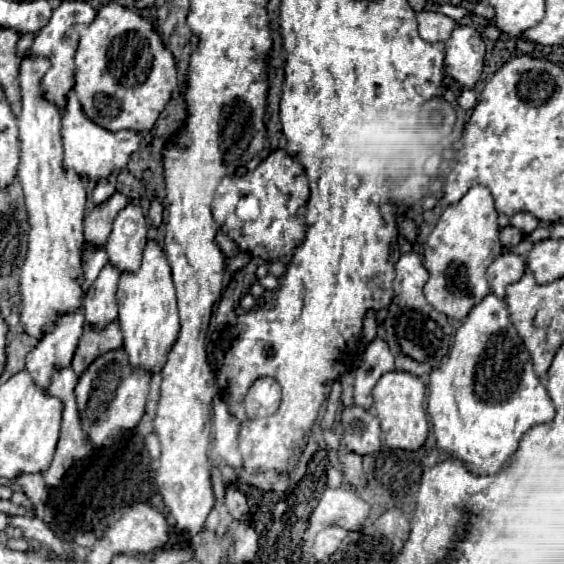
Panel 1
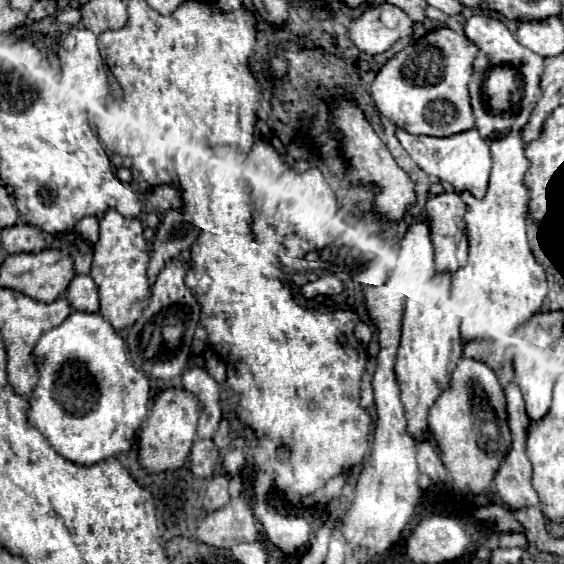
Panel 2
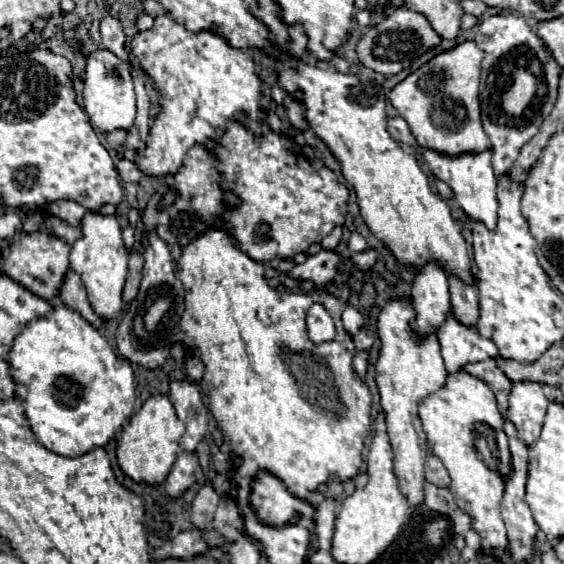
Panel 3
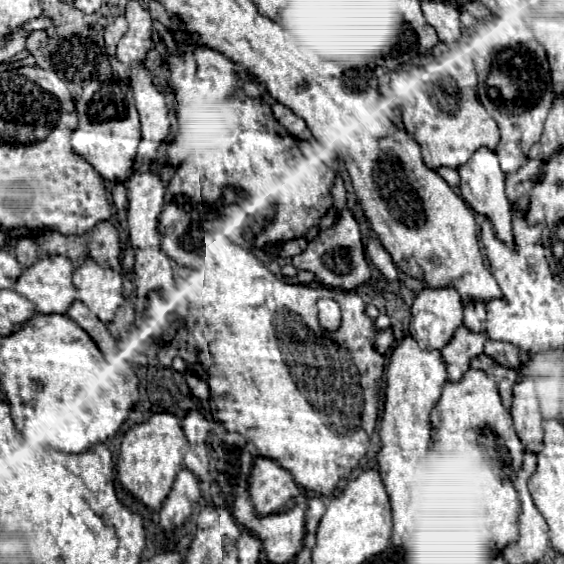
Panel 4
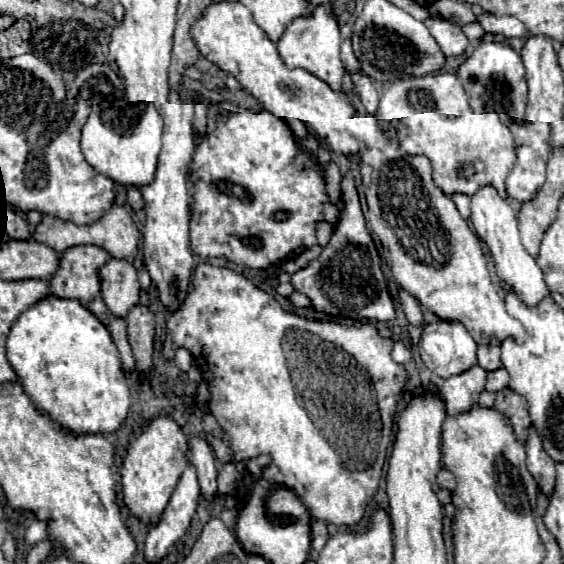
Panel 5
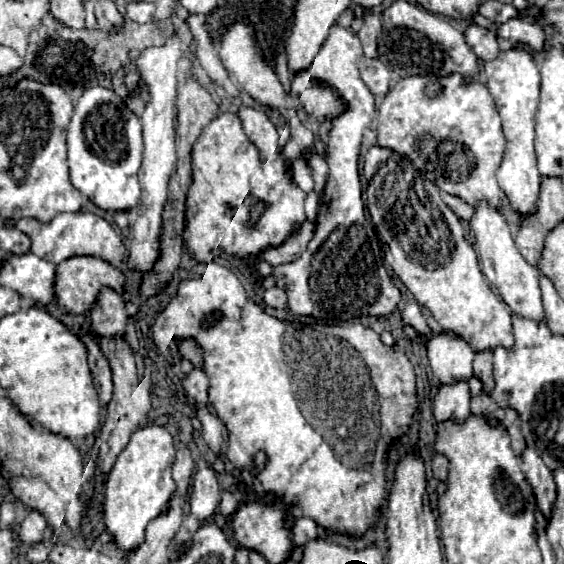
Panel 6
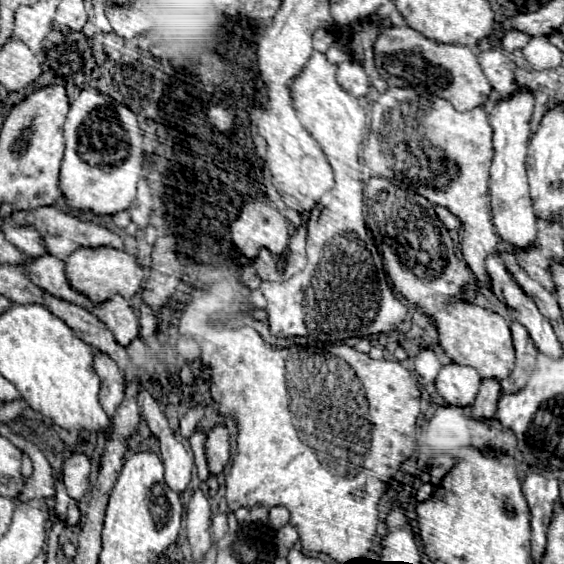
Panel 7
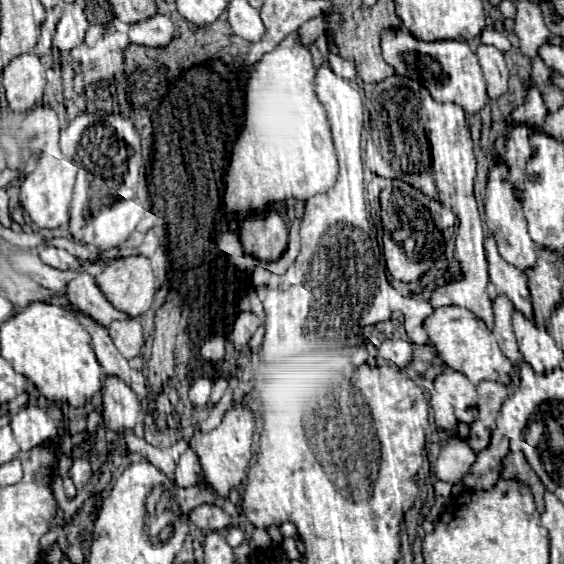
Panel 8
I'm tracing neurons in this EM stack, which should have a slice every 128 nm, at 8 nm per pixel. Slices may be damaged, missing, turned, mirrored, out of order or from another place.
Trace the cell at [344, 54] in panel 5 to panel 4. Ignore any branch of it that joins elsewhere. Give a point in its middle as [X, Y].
[432, 234]

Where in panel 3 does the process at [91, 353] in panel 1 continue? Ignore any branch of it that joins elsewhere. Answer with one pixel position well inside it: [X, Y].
[495, 379]

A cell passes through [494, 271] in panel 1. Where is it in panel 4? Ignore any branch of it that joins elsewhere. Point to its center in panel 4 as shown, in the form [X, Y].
[100, 333]

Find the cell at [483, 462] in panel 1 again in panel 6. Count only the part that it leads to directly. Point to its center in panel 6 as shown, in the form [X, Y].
[44, 366]

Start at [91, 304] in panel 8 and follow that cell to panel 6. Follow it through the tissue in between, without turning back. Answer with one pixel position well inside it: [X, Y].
[28, 275]

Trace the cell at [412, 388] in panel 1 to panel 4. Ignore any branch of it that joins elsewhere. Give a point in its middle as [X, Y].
[152, 453]

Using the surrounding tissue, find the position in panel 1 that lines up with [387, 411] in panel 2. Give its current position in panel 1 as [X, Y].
[188, 406]

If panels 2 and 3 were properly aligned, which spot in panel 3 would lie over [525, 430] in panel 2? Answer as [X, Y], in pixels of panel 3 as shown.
[514, 430]

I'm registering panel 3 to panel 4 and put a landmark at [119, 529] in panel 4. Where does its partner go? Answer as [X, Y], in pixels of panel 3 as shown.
[113, 525]

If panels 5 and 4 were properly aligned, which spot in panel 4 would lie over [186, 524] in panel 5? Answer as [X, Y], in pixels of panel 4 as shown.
[180, 530]

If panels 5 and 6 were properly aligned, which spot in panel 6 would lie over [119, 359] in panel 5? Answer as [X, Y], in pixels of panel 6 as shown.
[101, 367]

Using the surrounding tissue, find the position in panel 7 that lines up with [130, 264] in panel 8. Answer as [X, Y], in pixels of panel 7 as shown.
[116, 257]

